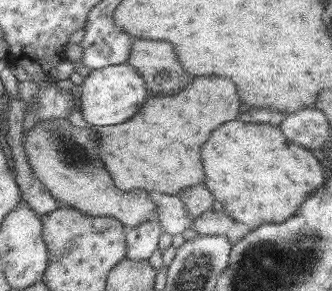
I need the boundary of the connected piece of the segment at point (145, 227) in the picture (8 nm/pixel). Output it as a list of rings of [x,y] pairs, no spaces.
[[[157,219],[145,220],[135,227],[124,226],[124,240],[126,241],[125,258],[130,260],[147,260],[157,248],[162,228]]]

